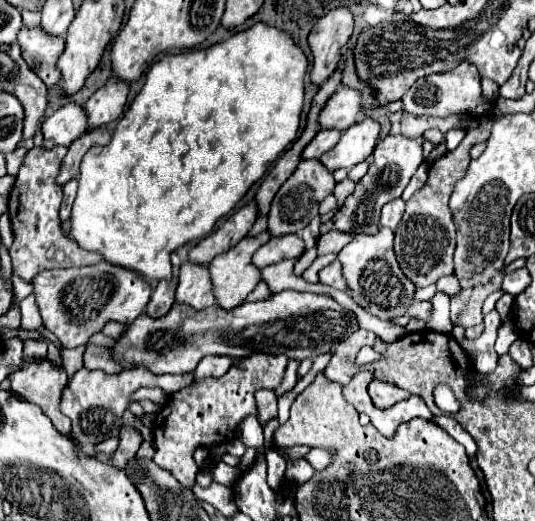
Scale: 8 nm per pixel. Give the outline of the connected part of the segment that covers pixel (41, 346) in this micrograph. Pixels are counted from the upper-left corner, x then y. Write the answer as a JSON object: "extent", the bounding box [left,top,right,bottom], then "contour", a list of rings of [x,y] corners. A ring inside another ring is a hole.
{"extent":[23,341,47,361],"contour":[[[25,341],[23,343],[23,355],[27,361],[35,359],[45,359],[47,353],[47,343],[45,341]]]}

